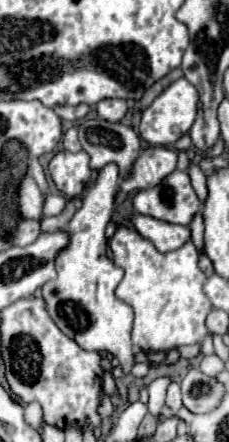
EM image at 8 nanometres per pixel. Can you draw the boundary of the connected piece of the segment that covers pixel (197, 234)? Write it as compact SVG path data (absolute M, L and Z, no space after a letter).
M195 214L193 216L193 222L191 222L191 238L195 242L195 246L201 250L203 248L203 232L205 232L205 226L201 222L201 214Z

